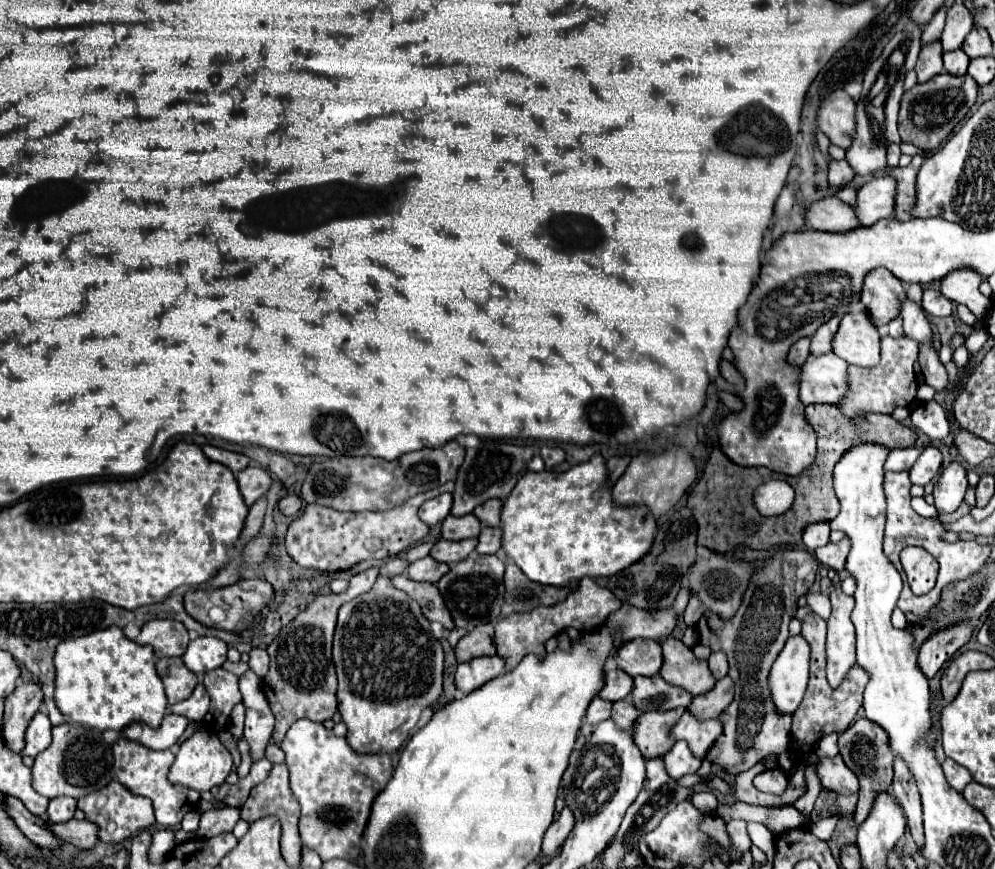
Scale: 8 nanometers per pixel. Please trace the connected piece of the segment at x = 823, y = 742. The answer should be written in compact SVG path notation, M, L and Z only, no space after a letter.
M832 733L824 736L818 742L816 753L819 757L835 757L839 753L838 749L838 734Z

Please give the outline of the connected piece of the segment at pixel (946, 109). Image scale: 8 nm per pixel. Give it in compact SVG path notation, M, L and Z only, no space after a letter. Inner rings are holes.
M940 73L926 83L914 85L904 93L900 107L900 137L902 141L924 149L926 153L936 151L944 139L954 131L954 127L964 119L966 111L976 103L978 85L972 77L952 77L948 73Z

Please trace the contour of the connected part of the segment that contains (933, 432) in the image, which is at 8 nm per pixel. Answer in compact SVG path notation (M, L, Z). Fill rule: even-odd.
M928 401L920 403L912 413L910 413L912 425L916 431L924 433L930 439L946 439L950 433L950 423L946 417L946 411L940 403Z

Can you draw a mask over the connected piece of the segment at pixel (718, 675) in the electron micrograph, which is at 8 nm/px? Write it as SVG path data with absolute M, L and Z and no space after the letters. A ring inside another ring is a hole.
M720 651L710 655L708 665L710 665L710 671L712 671L712 675L714 675L716 681L720 681L720 679L728 673L728 661L726 661L726 655L720 653Z

